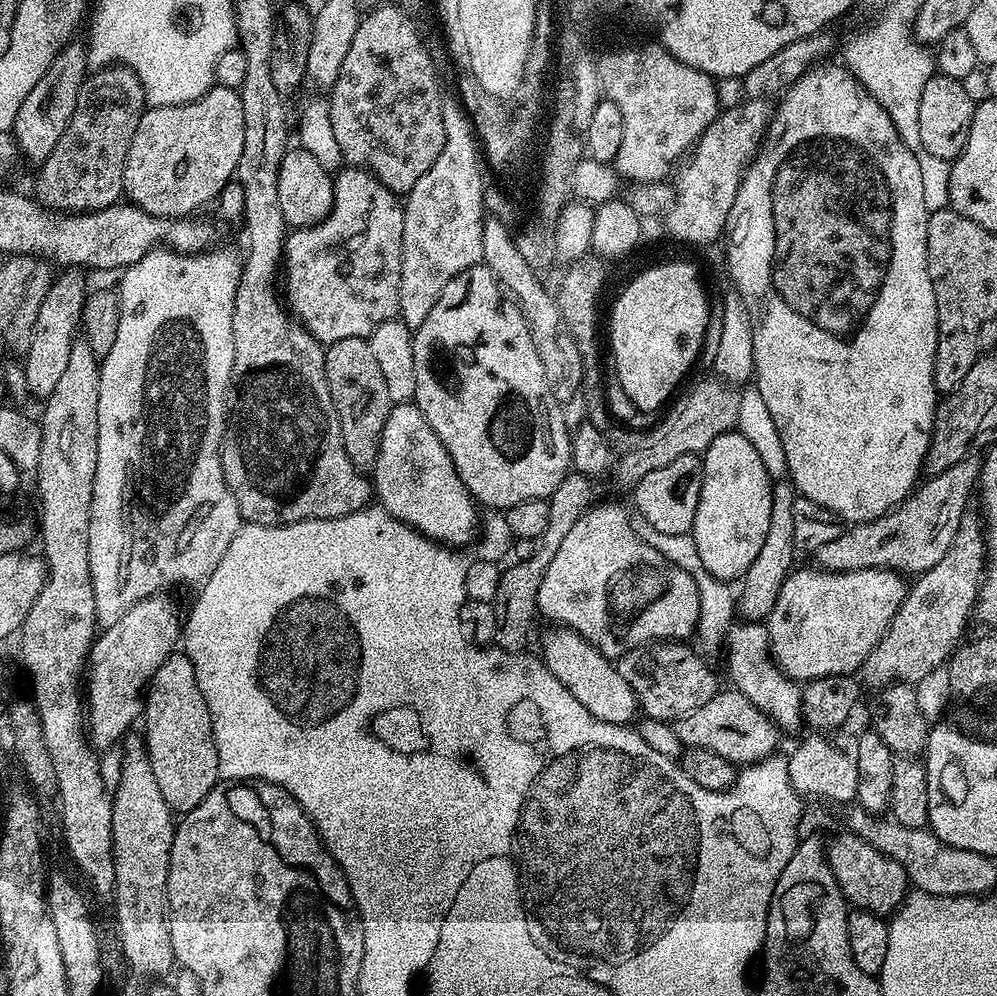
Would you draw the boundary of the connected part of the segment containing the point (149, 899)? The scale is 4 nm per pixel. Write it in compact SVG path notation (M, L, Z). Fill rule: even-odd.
M139 751L125 754L120 781L116 788L114 784L111 793L116 928L120 931L124 958L132 967L133 974L164 978L176 964L168 925L168 871L176 824L172 809L166 798L162 798L162 790L158 790L158 781L154 778L147 751Z

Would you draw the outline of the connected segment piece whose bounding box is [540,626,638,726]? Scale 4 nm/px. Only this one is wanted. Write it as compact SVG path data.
M552 626L549 629L540 648L544 651L542 659L550 674L554 674L554 678L558 678L558 682L562 682L562 686L570 690L570 694L574 694L574 698L578 698L578 702L582 702L582 706L586 706L596 720L631 725L631 720L635 721L638 716L636 695L630 686L626 686L626 678L622 678L615 663L572 628Z

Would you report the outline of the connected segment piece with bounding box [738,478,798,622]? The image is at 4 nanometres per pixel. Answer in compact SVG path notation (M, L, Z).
M785 478L773 483L770 530L766 530L762 550L758 550L758 558L754 558L754 562L750 562L750 566L744 572L742 577L744 585L738 588L738 612L745 621L767 621L768 615L774 610L785 576L793 571L797 563L795 560L796 556L798 557L798 549L792 540L794 538L794 502L797 498L798 493L792 487L791 479Z

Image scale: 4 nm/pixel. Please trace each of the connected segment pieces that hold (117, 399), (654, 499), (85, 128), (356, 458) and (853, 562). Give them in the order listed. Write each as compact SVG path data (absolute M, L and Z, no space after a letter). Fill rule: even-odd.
M161 246L152 249L141 260L123 269L124 292L120 297L120 321L118 338L110 346L107 356L100 365L100 397L98 398L98 462L94 470L94 490L90 502L90 574L96 599L96 618L101 625L118 622L130 606L147 596L163 593L171 584L184 584L187 580L203 582L222 562L226 546L234 534L242 527L242 517L234 494L226 486L222 466L220 465L220 443L224 440L224 422L226 419L226 397L232 383L234 366L234 334L232 333L232 315L236 287L240 281L242 260L228 248L213 247L199 254L174 252L171 247Z
M700 456L674 458L674 462L646 474L634 489L635 511L646 522L665 534L689 534L694 526L694 514L698 514L698 498L702 494L704 466Z
M109 66L93 71L84 81L66 134L39 165L35 199L63 214L97 212L117 203L124 196L124 159L144 111L142 82L132 69Z
M362 336L342 338L327 345L324 377L330 408L336 423L340 425L342 446L350 462L361 470L375 469L382 430L386 426L386 418L392 413L394 401L390 398L390 390L386 390L386 378L382 378L382 369L370 351L367 339Z
M973 454L954 462L941 476L928 476L897 508L870 522L853 524L837 540L826 542L814 554L815 563L825 572L885 568L908 578L938 566L969 509L968 495L977 487L981 463L981 457Z

